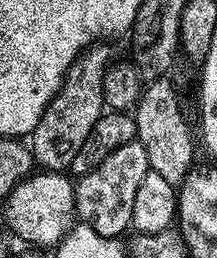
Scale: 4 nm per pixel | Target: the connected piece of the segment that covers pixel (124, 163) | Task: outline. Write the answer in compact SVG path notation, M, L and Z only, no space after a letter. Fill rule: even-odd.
M140 141L122 144L122 148L114 148L98 168L79 175L75 179L76 212L75 217L83 225L94 228L98 236L119 239L120 233L132 225L134 216L134 200L138 197L138 187L142 179L148 174L148 157L146 148L142 148Z

